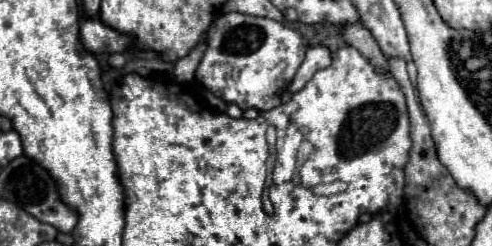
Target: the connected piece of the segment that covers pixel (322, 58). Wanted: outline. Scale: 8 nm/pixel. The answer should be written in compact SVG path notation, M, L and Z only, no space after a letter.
M310 45L306 51L306 59L304 63L298 67L294 81L290 83L290 91L296 93L304 87L304 83L308 83L308 79L312 79L312 75L318 69L328 67L328 63L332 63L332 53L324 47L324 45Z

